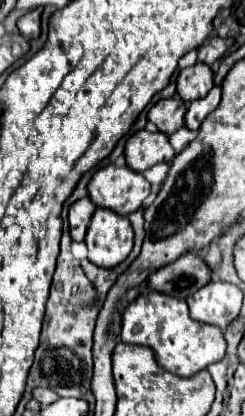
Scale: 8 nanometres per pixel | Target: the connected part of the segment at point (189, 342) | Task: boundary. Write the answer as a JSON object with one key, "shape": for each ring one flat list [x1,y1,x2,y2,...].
{"shape":[[155,290,141,292,135,300,129,302,123,312,121,340,125,344,139,344,151,348,155,352,157,364,177,376,193,376,209,364,221,360,227,346,221,328,191,320,185,300]]}

